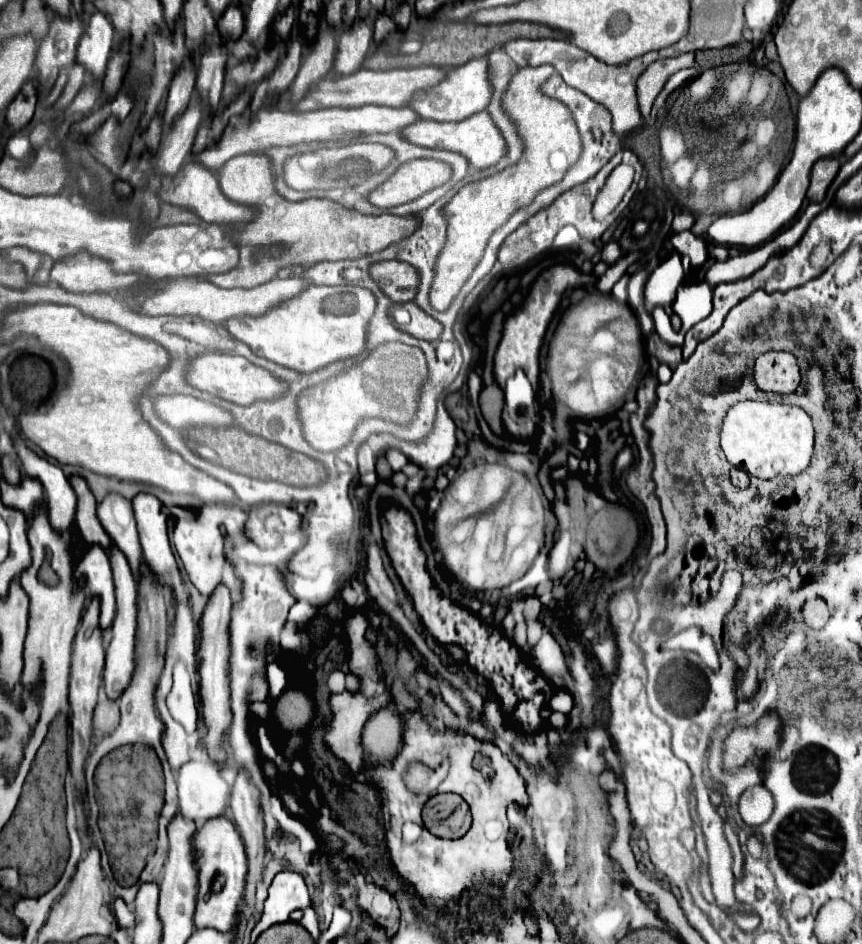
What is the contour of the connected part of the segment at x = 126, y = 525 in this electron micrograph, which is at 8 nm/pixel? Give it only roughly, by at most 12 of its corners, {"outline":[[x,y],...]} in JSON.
{"outline":[[108,494],[98,520],[142,576],[142,546],[132,502]]}

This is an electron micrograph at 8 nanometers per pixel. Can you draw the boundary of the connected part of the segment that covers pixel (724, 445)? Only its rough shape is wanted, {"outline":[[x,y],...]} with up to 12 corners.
{"outline":[[738,402],[726,460],[754,478],[796,476],[814,452],[798,406]]}

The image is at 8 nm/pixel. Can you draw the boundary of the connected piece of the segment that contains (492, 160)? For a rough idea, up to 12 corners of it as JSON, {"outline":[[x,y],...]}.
{"outline":[[486,112],[460,122],[420,120],[400,132],[410,144],[452,150],[472,168],[506,152]]}

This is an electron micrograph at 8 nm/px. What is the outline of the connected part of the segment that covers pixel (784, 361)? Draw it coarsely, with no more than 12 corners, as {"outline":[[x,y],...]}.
{"outline":[[766,352],[754,364],[756,386],[790,394],[800,384],[794,354]]}

